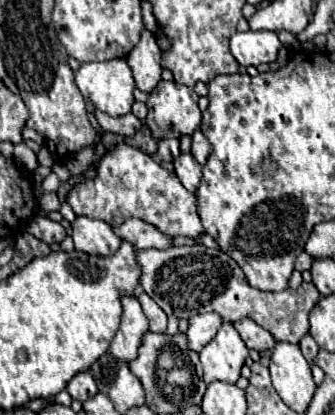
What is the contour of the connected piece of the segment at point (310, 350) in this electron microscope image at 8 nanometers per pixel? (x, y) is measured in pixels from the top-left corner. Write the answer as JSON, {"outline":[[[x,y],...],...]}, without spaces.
{"outline":[[[304,335],[302,339],[300,339],[300,349],[302,349],[302,353],[304,353],[304,357],[308,359],[308,363],[312,363],[314,361],[314,357],[318,355],[318,343],[312,339],[312,335]]]}

